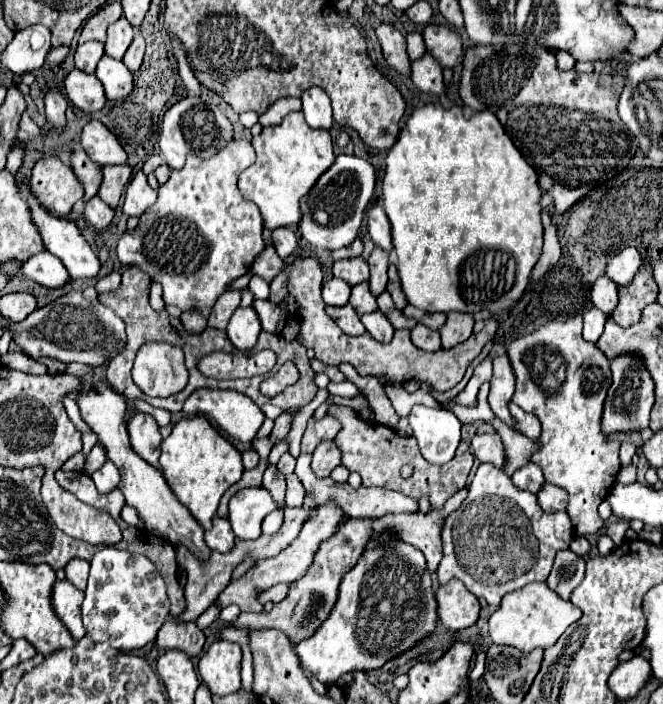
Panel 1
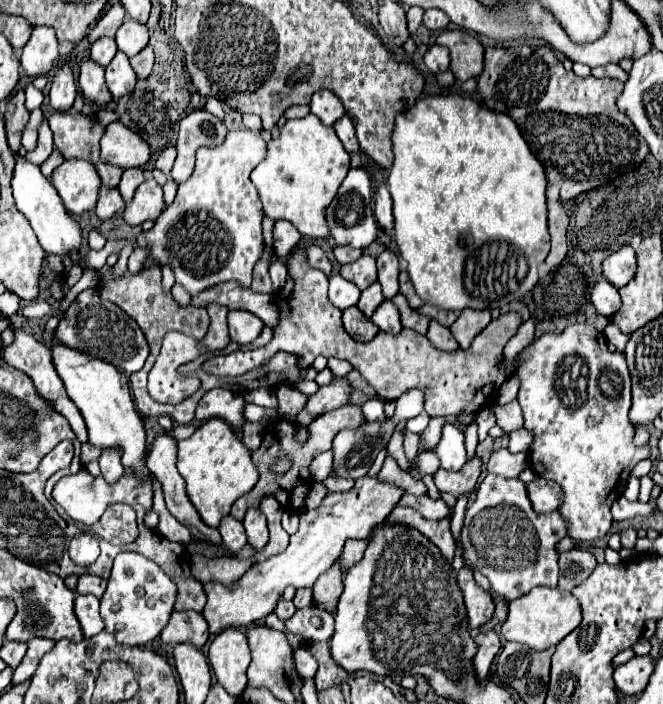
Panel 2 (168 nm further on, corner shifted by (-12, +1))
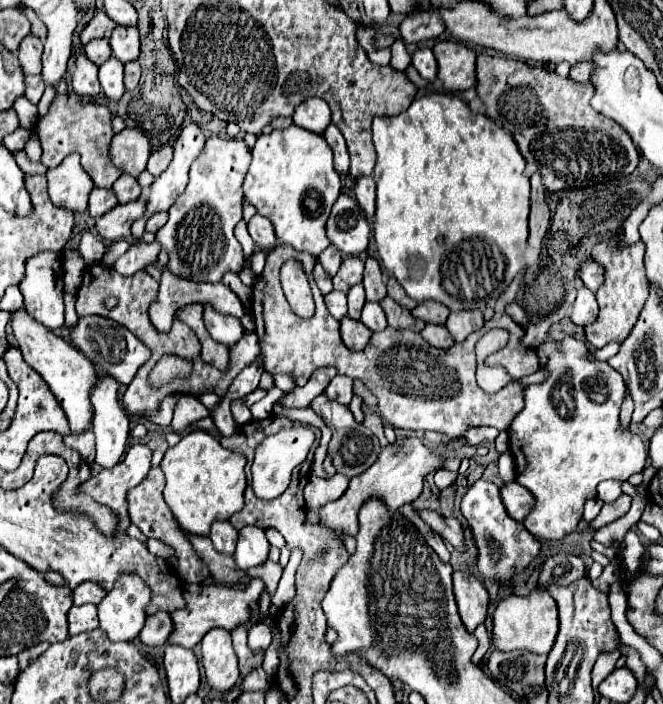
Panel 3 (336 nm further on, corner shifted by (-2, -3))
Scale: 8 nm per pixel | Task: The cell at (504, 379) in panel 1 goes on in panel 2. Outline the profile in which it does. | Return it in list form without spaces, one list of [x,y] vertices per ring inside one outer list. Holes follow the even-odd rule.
[[[516,400],[504,404],[502,408],[494,408],[494,414],[496,414],[496,424],[502,426],[506,434],[510,434],[512,430],[516,430],[524,424],[522,410],[520,410],[520,404]]]

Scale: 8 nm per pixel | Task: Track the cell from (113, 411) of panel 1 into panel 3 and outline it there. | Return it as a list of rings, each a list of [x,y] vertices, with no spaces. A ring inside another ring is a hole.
[[[18,308],[12,314],[12,332],[18,340],[24,360],[46,380],[46,384],[58,398],[60,406],[64,408],[72,434],[80,434],[80,432],[88,430],[92,426],[90,388],[96,382],[96,378],[94,378],[96,372],[94,372],[94,366],[90,364],[90,360],[86,360],[86,356],[80,350],[76,350],[74,346],[70,346],[64,338],[56,336],[52,330],[48,330],[46,326],[42,326],[34,318],[30,318],[24,308]]]

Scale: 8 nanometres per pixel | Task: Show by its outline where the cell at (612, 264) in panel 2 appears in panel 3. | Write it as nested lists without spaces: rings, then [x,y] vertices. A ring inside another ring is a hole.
[[[590,258],[584,260],[578,268],[578,276],[584,282],[584,286],[588,290],[598,290],[598,286],[602,286],[602,266],[598,266],[596,262],[592,262]]]

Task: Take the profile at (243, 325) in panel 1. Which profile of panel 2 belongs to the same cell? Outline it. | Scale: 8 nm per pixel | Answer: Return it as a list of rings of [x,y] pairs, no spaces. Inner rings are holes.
[[[230,310],[228,328],[230,328],[230,338],[246,346],[246,344],[252,344],[262,334],[264,322],[248,310]]]

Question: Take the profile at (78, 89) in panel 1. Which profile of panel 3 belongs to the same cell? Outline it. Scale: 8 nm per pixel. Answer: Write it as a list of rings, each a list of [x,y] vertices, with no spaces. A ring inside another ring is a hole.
[[[80,54],[76,58],[76,70],[72,74],[72,86],[74,92],[82,98],[96,98],[100,92],[98,82],[98,66],[86,58],[86,54]]]

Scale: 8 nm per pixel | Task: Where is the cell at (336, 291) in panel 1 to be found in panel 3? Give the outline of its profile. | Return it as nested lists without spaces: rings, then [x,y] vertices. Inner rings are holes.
[[[330,292],[324,296],[324,302],[328,306],[328,312],[336,318],[336,320],[342,320],[348,312],[348,306],[346,306],[346,294],[344,292]]]

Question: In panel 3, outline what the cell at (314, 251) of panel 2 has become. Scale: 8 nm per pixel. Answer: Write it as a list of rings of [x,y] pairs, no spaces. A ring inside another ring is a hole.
[[[316,262],[316,266],[314,266],[314,276],[316,276],[316,284],[318,284],[318,288],[322,290],[322,294],[328,294],[328,292],[332,292],[332,280],[330,280],[330,276],[324,272],[324,268]]]

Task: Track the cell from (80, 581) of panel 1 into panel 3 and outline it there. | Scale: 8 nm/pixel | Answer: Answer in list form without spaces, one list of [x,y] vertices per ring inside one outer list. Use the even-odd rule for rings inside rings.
[[[82,582],[78,588],[74,588],[74,604],[100,604],[102,598],[106,596],[106,590],[94,582]]]

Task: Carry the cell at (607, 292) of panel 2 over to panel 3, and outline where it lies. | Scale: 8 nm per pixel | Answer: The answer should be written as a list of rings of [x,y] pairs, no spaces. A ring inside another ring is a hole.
[[[580,288],[576,302],[572,306],[572,314],[570,320],[578,326],[586,326],[590,322],[594,322],[594,318],[598,318],[598,302],[594,298],[594,292]]]

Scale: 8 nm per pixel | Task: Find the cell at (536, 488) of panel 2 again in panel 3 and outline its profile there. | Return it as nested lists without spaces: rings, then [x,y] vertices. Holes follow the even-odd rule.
[[[518,482],[504,484],[500,488],[500,498],[502,498],[506,512],[516,522],[522,522],[522,518],[530,512],[530,494],[526,494],[526,490],[522,490],[522,486],[518,486]]]

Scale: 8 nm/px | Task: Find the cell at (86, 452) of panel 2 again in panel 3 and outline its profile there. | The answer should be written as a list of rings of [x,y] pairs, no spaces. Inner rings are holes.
[[[84,430],[82,434],[68,434],[64,436],[64,442],[70,448],[78,450],[88,464],[94,462],[94,434],[90,430]]]

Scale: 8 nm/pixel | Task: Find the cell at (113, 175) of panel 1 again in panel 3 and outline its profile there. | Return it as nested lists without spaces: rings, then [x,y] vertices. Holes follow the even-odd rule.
[[[122,174],[122,176],[114,182],[112,190],[116,192],[120,204],[126,204],[126,202],[132,202],[132,200],[138,200],[138,198],[140,198],[140,192],[142,192],[138,180],[136,180],[134,176],[130,176],[130,174]]]

